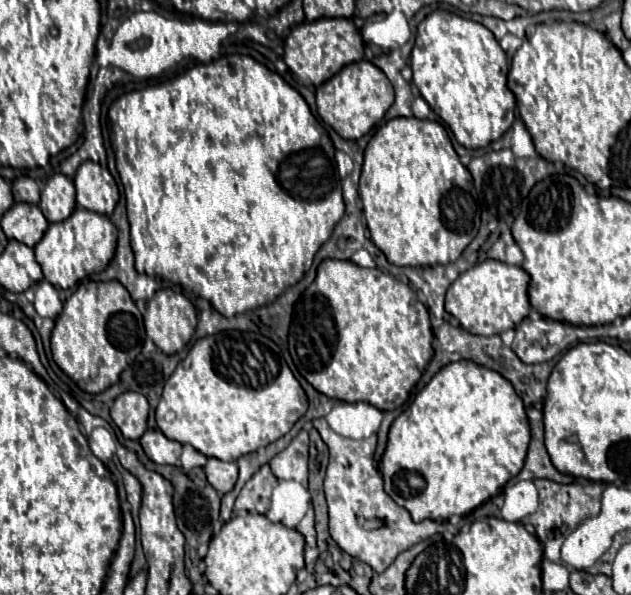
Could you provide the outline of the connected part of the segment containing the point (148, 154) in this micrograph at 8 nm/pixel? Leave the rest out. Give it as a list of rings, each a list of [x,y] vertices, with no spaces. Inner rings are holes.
[[[222,56],[210,64],[198,64],[184,72],[182,76],[164,82],[160,86],[128,92],[114,100],[108,118],[114,126],[114,152],[116,168],[124,186],[128,222],[130,222],[130,242],[136,254],[136,268],[140,274],[160,276],[182,288],[188,288],[200,298],[206,298],[222,316],[232,318],[246,310],[254,310],[274,302],[286,288],[298,284],[306,270],[312,266],[312,258],[318,248],[332,236],[334,226],[344,214],[342,184],[336,176],[334,146],[328,136],[324,138],[324,128],[312,116],[306,100],[290,88],[278,74],[270,72],[266,66],[258,64],[250,56]]]

